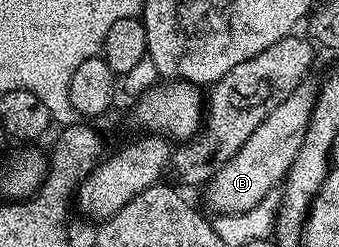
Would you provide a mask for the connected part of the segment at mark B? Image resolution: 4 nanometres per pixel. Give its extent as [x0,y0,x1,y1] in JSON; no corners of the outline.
[206,86,314,214]

